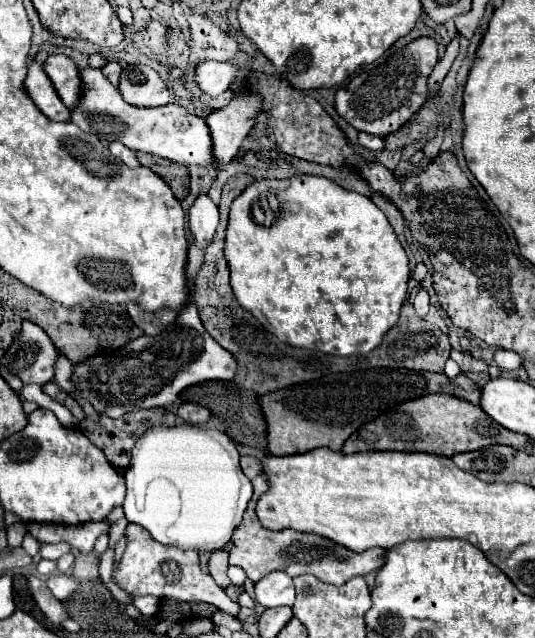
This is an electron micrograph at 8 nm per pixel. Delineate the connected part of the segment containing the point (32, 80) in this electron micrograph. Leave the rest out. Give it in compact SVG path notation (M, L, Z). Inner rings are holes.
M39 51L35 61L29 65L25 89L39 111L51 121L71 121L71 111L63 107L63 101L59 99L59 95L55 95L55 87L51 87L51 81L43 71L43 59L47 59L47 53Z

